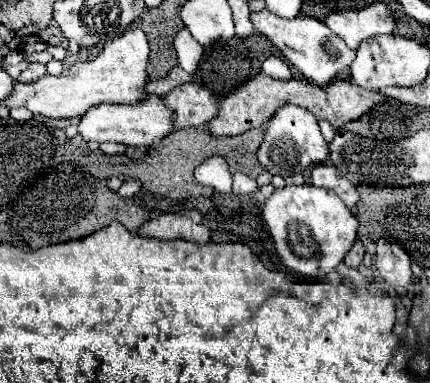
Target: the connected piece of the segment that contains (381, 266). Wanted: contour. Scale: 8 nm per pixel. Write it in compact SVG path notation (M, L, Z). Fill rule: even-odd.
M379 240L375 268L379 270L381 278L389 286L409 286L411 284L411 260L399 244Z

